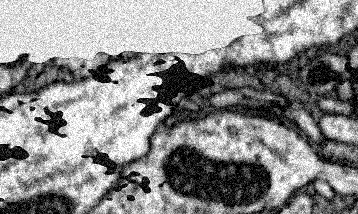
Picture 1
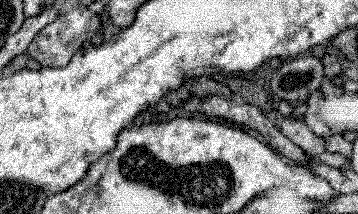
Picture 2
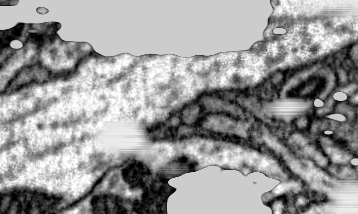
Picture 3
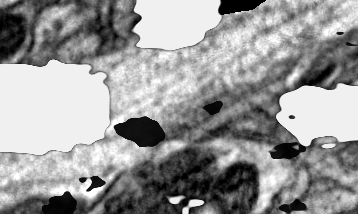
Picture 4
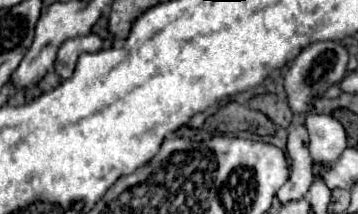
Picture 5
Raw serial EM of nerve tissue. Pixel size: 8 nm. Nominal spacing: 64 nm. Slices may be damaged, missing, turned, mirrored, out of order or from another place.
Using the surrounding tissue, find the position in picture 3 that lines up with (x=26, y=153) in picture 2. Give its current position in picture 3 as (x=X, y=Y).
(x=32, y=166)

